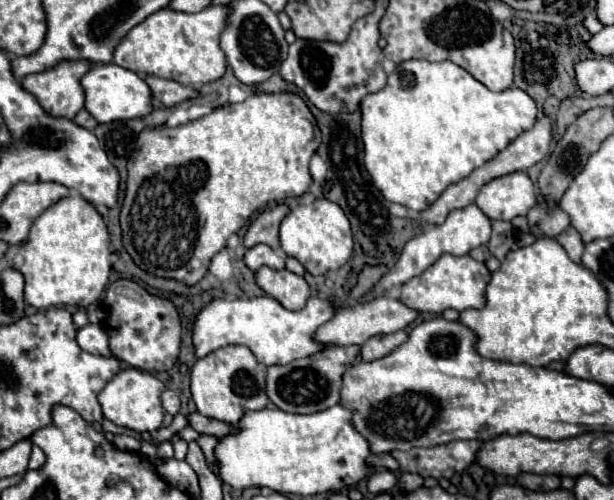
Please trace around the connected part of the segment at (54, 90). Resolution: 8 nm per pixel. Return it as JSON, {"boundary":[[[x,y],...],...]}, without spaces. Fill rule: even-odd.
{"boundary":[[[64,61],[48,71],[26,75],[22,87],[38,99],[48,115],[74,119],[74,115],[84,107],[80,77],[88,69],[88,61]]]}

